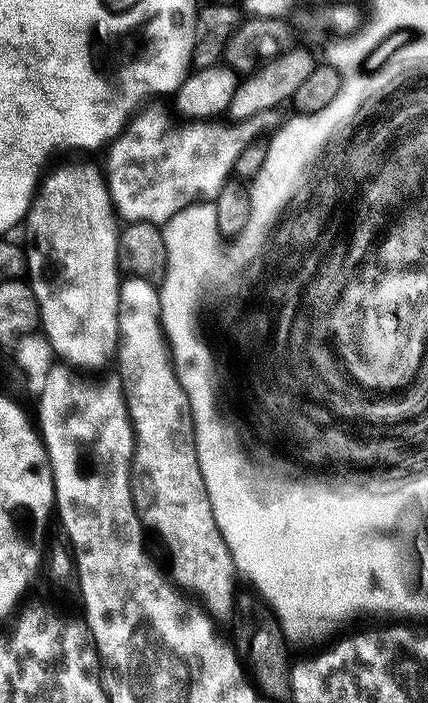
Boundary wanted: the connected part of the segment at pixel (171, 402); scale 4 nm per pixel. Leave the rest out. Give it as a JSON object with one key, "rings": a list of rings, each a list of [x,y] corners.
{"rings":[[[137,276],[121,279],[118,330],[120,346],[114,360],[117,365],[120,363],[119,387],[124,393],[128,417],[132,420],[132,433],[136,436],[136,449],[132,452],[132,497],[136,513],[145,529],[152,531],[153,528],[160,535],[161,542],[168,547],[168,556],[172,559],[171,579],[181,589],[199,598],[213,617],[232,616],[236,592],[232,579],[237,579],[238,573],[230,550],[214,522],[210,494],[206,494],[206,482],[198,466],[196,431],[192,425],[190,402],[186,398],[186,390],[182,390],[178,382],[176,367],[172,364],[172,353],[160,321],[160,290],[153,281]]]}

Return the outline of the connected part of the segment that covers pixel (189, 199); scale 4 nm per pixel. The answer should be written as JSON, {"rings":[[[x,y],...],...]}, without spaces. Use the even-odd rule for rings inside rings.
{"rings":[[[145,107],[129,120],[123,132],[107,145],[108,176],[106,175],[106,183],[108,194],[112,197],[113,209],[125,221],[157,226],[164,226],[175,221],[176,215],[180,216],[190,205],[199,200],[211,201],[220,189],[225,187],[227,180],[224,179],[233,175],[235,162],[242,151],[253,143],[251,140],[267,126],[269,119],[267,115],[263,115],[243,120],[238,126],[240,132],[231,132],[230,129],[223,128],[220,124],[212,124],[213,122],[200,122],[195,126],[188,126],[192,128],[178,131],[168,130],[164,116],[158,109],[147,108]]]}

